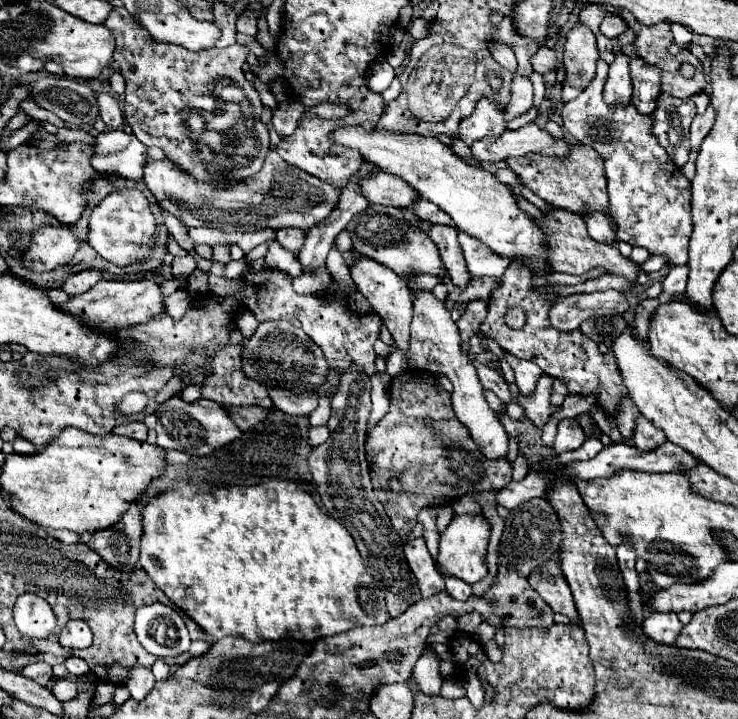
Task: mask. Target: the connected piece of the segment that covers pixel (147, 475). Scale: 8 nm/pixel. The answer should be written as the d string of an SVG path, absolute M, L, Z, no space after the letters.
M67 427L61 431L61 435L41 449L35 455L23 457L23 455L7 455L7 461L1 469L1 489L13 493L9 505L23 515L29 521L35 521L41 527L51 529L69 529L75 533L95 533L101 529L113 527L121 515L127 511L129 503L139 501L145 489L153 479L157 479L165 471L165 451L157 445L133 441L129 437L121 437L115 433L109 435L89 435L81 429Z

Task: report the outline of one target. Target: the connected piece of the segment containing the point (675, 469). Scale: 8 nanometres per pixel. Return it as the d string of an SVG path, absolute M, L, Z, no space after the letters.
M667 441L663 443L661 447L653 449L653 451L639 451L637 447L629 447L629 445L609 445L609 447L603 447L601 453L597 453L593 459L589 461L575 461L575 463L569 463L567 465L567 471L565 475L567 477L579 477L579 479L597 479L597 477L611 477L615 471L621 471L621 469L633 469L633 471L645 471L645 473L687 473L689 469L693 469L697 465L697 459L687 453L685 449L677 447L675 443Z

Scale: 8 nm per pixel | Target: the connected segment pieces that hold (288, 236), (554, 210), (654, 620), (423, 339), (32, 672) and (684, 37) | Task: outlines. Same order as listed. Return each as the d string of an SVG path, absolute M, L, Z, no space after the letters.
M289 227L289 229L277 229L277 241L285 247L285 249L289 249L291 253L299 253L299 249L303 247L303 241L305 241L305 231L301 231L301 229L293 229L293 227Z
M551 207L549 211L543 211L543 215L535 221L547 233L545 235L545 245L549 245L547 263L553 267L553 271L583 275L591 267L605 267L611 275L621 275L631 281L637 281L637 275L641 273L639 265L635 265L627 257L623 257L615 245L603 245L603 243L597 243L595 239L591 239L581 215L571 213L571 211L563 211L559 207Z
M653 613L643 621L641 627L645 631L645 637L653 637L653 641L661 645L669 645L677 639L683 625L673 613Z
M413 287L415 299L413 299L413 323L411 323L411 345L409 345L409 365L429 371L429 373L443 373L453 383L451 391L451 403L455 417L469 429L469 435L473 435L473 441L481 449L481 453L487 459L507 459L509 453L509 437L499 423L497 415L491 411L481 381L477 377L477 369L473 361L467 357L465 351L461 351L461 337L457 323L453 323L451 313L447 311L445 303L441 303L431 291L419 291Z
M33 663L33 665L27 665L27 667L21 671L21 675L27 677L27 679L37 681L37 683L43 685L43 687L49 687L49 683L51 683L51 679L53 679L51 665L47 665L47 663Z
M671 23L671 31L673 31L675 41L681 43L681 47L685 47L685 45L691 41L691 37L693 37L693 33L691 33L687 27L679 25L679 23Z

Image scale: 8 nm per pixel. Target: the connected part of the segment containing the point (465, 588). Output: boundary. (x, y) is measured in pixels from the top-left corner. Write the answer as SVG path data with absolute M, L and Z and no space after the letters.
M447 577L447 593L449 593L453 599L467 601L469 595L471 595L471 585L465 583L465 581L461 581L461 579Z

